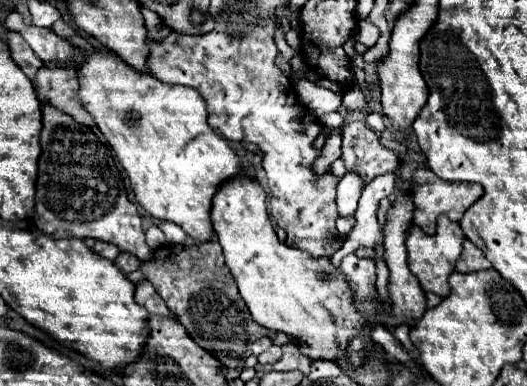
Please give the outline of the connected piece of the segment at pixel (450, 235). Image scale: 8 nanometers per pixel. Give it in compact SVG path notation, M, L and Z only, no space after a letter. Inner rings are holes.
M443 215L437 219L435 235L425 235L417 225L411 225L411 229L407 231L407 239L405 239L407 263L409 263L409 269L417 277L423 291L433 291L439 297L447 297L447 293L449 293L447 277L451 275L455 261L461 255L463 241L465 241L465 235L463 235L461 227Z

